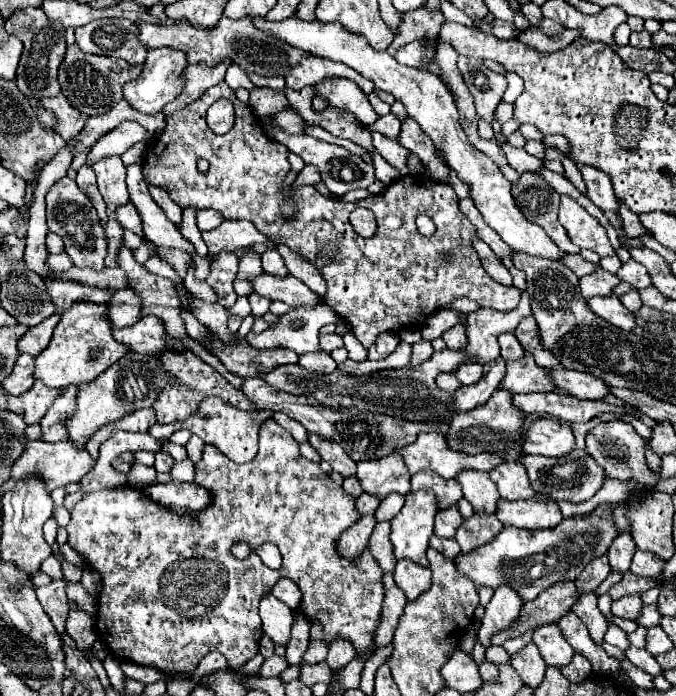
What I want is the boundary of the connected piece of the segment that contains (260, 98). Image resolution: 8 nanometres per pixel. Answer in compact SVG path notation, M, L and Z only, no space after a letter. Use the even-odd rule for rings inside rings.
M255 88L251 90L249 106L255 110L259 118L267 118L273 112L279 112L287 108L287 98L281 90L271 90L271 88Z

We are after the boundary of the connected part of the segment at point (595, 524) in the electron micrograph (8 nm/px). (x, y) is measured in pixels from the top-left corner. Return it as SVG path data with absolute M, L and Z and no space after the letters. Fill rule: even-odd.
M599 504L585 520L565 518L553 530L523 530L505 526L489 544L471 552L461 552L453 562L457 564L457 570L477 586L489 586L493 590L509 586L521 596L521 600L535 600L551 584L575 580L593 558L607 552L609 544L617 536L609 510L611 504Z

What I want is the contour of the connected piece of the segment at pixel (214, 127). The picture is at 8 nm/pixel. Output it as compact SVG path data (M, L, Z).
M219 99L213 103L206 113L209 128L217 135L227 134L233 128L233 104L227 99Z

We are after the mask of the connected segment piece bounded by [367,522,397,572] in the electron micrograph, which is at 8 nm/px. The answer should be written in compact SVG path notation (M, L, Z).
M379 522L373 528L373 534L369 538L369 552L371 556L379 562L383 572L393 572L395 568L395 556L391 550L391 542L389 542L389 522Z

